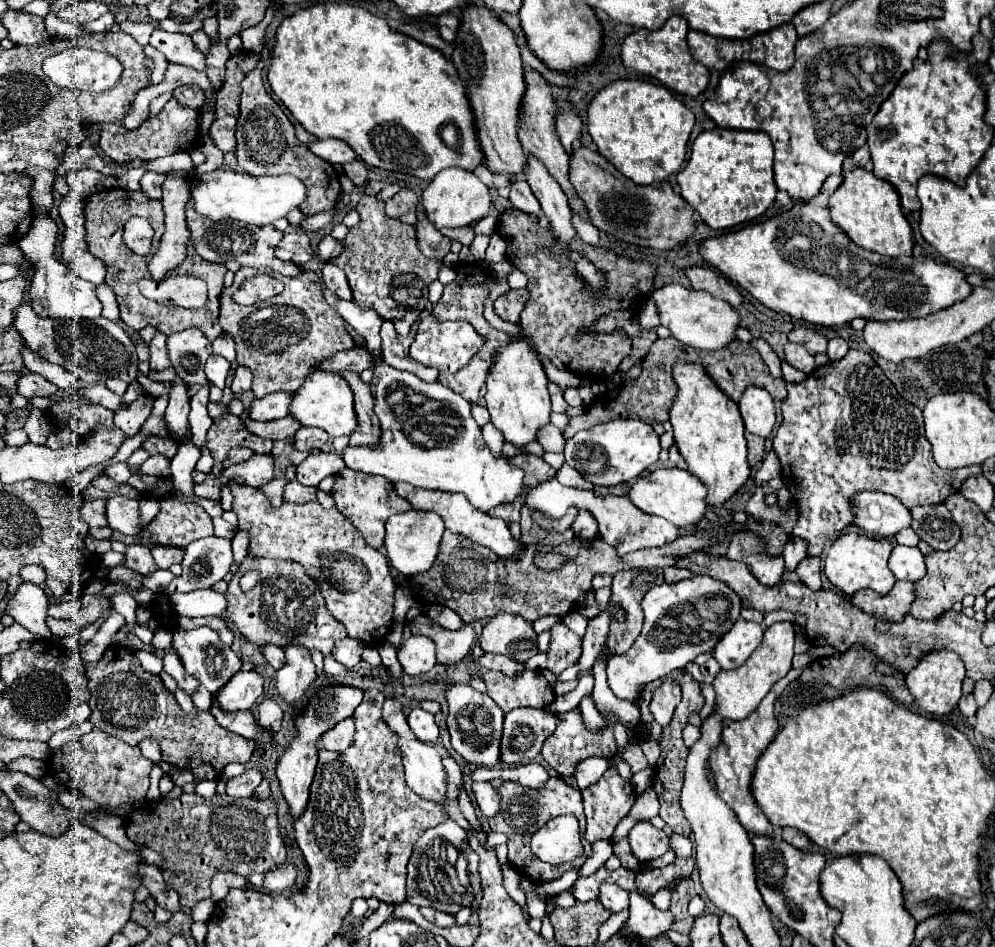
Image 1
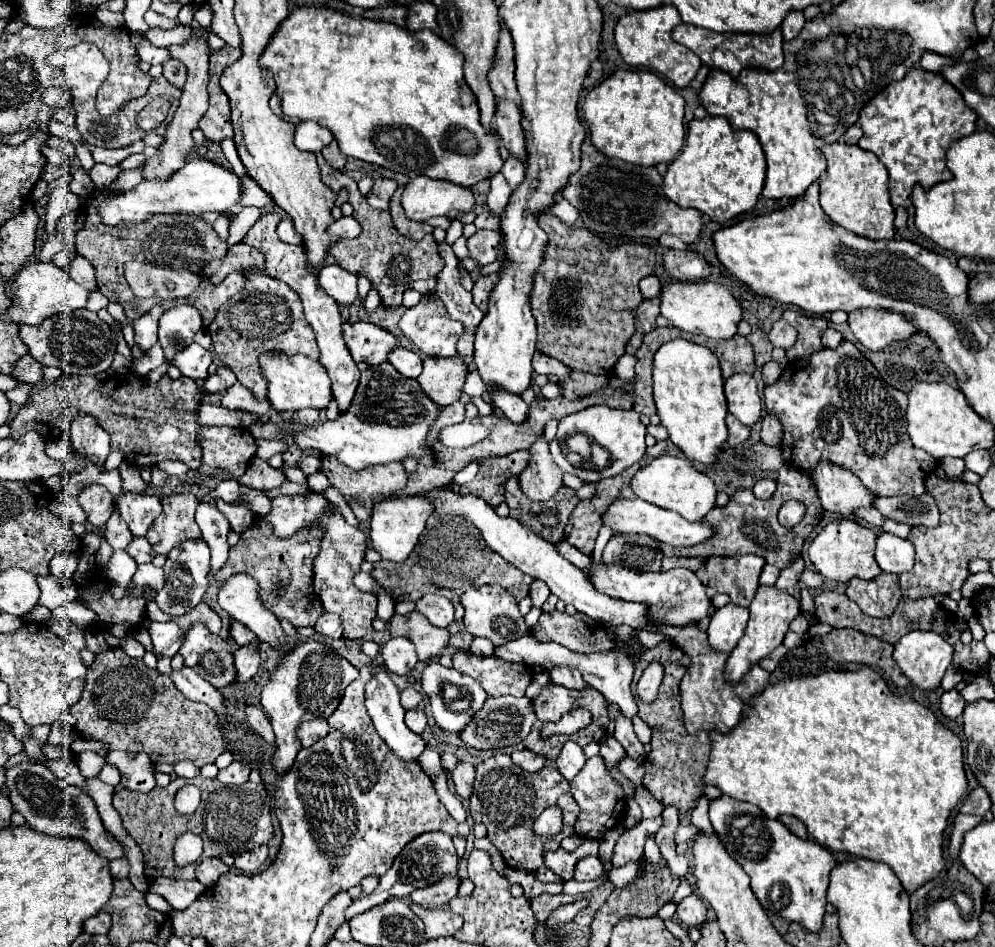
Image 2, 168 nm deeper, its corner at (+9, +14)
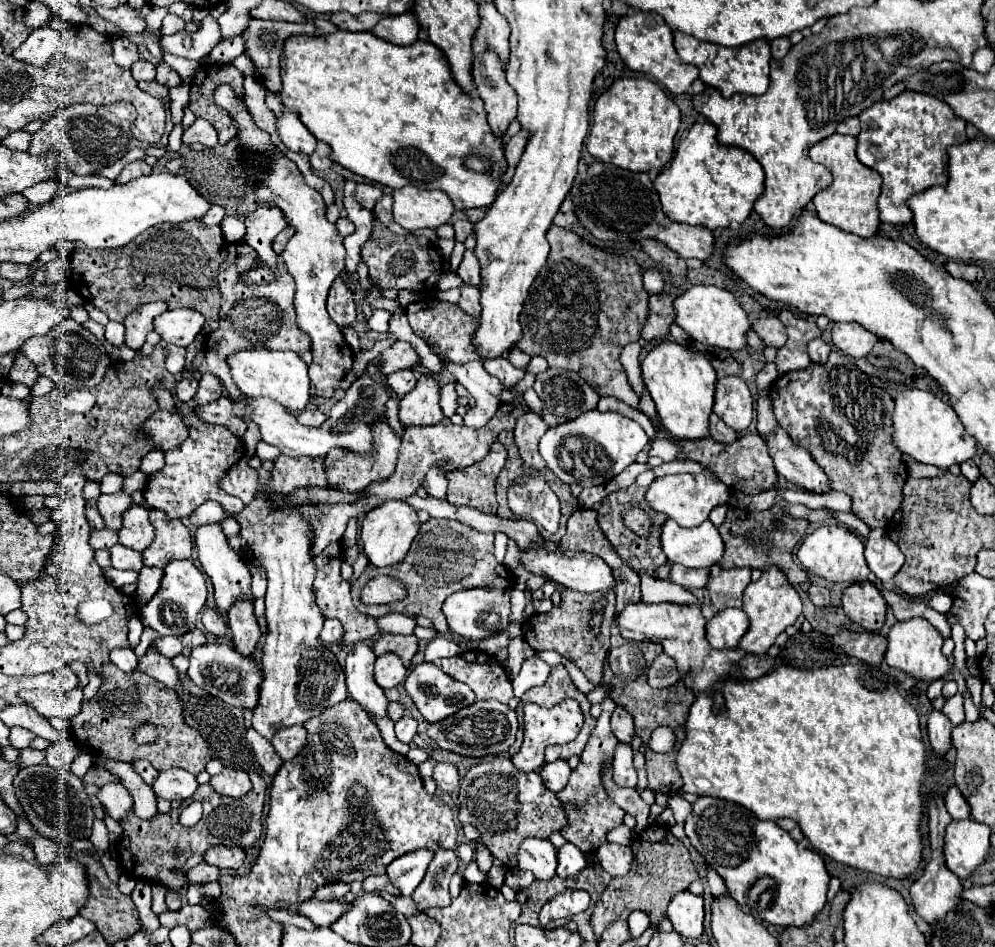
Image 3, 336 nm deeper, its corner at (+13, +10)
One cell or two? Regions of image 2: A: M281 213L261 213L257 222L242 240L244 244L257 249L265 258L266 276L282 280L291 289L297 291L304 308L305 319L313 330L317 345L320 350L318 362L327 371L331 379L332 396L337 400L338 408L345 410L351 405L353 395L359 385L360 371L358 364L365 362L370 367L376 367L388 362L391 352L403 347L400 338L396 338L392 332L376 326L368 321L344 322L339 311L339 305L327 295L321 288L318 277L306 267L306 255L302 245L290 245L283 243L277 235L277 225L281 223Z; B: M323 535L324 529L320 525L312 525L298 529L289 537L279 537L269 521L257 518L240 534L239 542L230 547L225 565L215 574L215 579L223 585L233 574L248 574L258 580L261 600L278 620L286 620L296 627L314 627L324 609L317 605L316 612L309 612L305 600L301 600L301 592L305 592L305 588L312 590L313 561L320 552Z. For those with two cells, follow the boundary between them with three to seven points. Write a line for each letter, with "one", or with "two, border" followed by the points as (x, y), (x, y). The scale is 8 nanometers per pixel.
A: two, border (343, 323), (341, 325), (342, 339), (349, 351), (350, 357), (356, 363)
B: one

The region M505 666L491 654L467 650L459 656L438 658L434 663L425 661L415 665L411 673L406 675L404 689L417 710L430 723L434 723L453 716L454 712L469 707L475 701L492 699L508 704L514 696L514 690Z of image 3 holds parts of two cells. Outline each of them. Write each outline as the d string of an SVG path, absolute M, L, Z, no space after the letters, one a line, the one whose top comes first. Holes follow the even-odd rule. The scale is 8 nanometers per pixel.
M467 650L459 656L438 658L434 662L451 679L468 684L476 694L476 701L497 700L508 704L514 696L512 680L506 665L491 654L478 650Z
M425 661L414 667L411 673L408 676L406 675L404 689L417 710L430 723L445 720L445 718L453 716L454 712L459 712L459 710L469 707L476 701L476 694L473 693L468 684L451 679L451 676L445 674L435 663Z

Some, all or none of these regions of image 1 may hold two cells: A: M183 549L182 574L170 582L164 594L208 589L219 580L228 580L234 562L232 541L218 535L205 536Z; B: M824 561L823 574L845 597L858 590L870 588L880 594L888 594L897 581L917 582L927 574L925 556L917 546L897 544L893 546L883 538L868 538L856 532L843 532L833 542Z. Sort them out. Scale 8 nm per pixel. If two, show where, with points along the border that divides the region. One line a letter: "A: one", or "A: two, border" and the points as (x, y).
A: one
B: two, border (894, 546), (891, 549), (887, 566), (897, 580)

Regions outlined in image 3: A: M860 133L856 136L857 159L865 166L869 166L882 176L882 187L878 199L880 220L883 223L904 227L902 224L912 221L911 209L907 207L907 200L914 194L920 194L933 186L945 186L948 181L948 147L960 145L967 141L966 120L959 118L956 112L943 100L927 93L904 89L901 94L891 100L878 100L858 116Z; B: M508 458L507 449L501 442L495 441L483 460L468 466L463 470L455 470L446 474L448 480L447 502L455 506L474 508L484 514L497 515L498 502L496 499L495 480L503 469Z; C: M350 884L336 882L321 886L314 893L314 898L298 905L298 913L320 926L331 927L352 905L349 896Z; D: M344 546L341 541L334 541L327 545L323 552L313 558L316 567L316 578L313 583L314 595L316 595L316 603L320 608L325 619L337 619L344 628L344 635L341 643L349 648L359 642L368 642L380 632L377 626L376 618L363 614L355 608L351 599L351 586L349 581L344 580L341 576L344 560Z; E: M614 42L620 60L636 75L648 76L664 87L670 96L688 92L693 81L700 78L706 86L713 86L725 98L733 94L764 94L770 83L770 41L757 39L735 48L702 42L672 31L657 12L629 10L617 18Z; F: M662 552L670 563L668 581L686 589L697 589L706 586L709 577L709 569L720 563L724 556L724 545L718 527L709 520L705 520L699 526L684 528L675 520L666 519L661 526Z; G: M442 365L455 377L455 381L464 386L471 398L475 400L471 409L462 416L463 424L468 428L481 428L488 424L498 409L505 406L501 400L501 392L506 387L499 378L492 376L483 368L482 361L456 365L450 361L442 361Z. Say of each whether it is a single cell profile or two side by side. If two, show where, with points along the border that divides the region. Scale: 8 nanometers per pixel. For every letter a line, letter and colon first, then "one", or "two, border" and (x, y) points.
A: one
B: one
C: two, border (348, 896), (330, 901), (318, 901), (313, 898)
D: one
E: two, border (674, 31), (672, 36), (676, 53), (685, 62), (692, 63), (696, 67), (699, 77)
F: two, border (670, 563), (675, 562), (687, 567), (706, 567), (708, 569)
G: one

